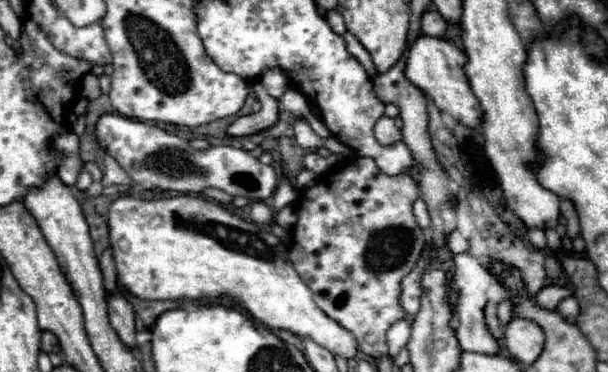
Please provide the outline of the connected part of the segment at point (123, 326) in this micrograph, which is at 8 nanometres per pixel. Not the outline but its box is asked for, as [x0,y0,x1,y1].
[107,295,135,349]

